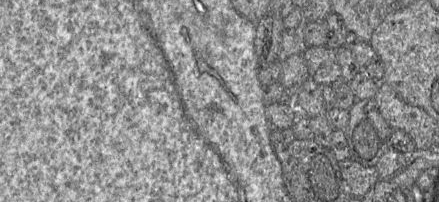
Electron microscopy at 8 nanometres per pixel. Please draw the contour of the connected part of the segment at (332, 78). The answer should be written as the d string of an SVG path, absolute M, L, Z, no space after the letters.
M309 46L302 54L309 76L319 85L335 84L342 80L336 51L327 46Z

